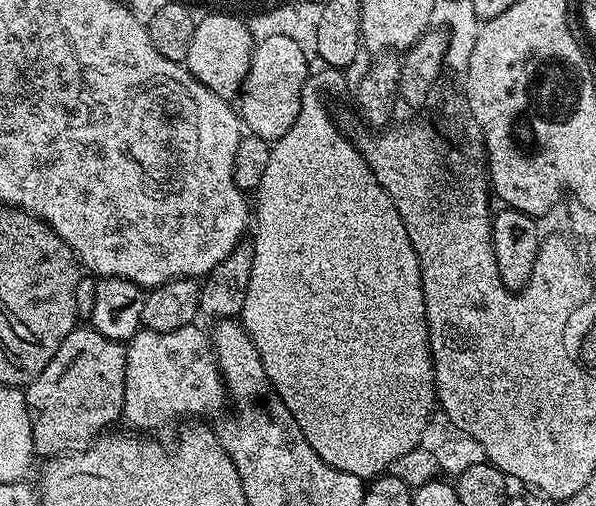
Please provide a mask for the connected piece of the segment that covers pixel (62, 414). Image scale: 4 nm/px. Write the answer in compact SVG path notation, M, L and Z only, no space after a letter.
M78 325L58 345L50 365L26 388L32 418L32 450L37 456L85 451L115 424L115 419L123 416L127 356L125 344L102 337L91 325Z

